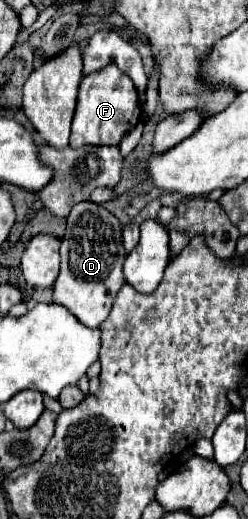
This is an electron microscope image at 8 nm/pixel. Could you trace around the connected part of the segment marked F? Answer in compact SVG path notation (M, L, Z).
M116 65L104 67L102 71L94 71L86 75L80 83L70 147L80 149L84 145L118 145L120 139L138 125L140 115L142 109L138 93L132 79L126 73L122 73Z

